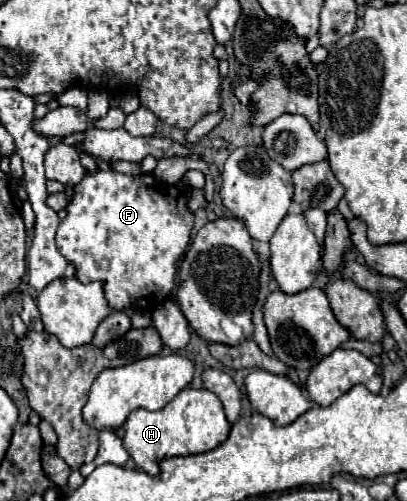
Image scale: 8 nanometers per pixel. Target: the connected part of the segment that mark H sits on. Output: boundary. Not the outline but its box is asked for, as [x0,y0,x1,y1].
[123,388,231,476]

